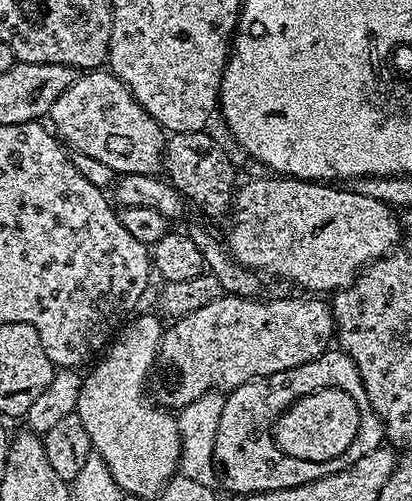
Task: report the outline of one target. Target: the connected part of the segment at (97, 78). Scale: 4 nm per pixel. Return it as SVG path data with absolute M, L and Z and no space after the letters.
M87 71L76 76L69 91L53 103L49 121L54 132L74 152L98 159L105 163L105 167L113 167L117 175L160 172L165 130L155 122L153 115L149 115L149 111L145 111L145 107L141 107L141 103L137 103L125 83L110 71Z

